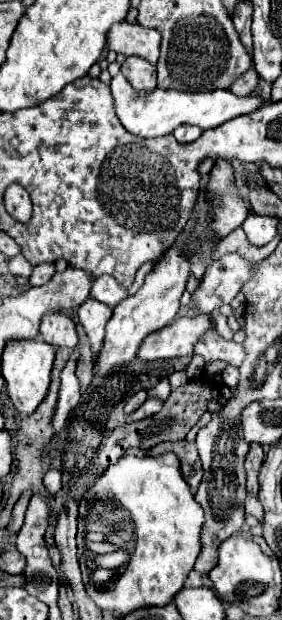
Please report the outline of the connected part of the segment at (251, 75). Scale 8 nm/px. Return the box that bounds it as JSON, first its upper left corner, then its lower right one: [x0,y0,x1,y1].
[230,68,260,96]

